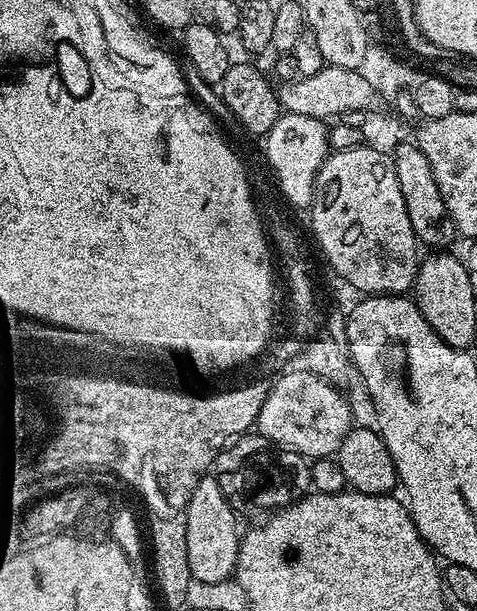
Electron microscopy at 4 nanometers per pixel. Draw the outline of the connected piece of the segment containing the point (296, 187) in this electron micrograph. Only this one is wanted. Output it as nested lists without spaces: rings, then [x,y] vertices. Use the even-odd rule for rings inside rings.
[[[285,112],[265,135],[264,142],[263,153],[280,195],[295,207],[308,209],[313,203],[313,182],[329,152],[326,125],[315,117]]]

